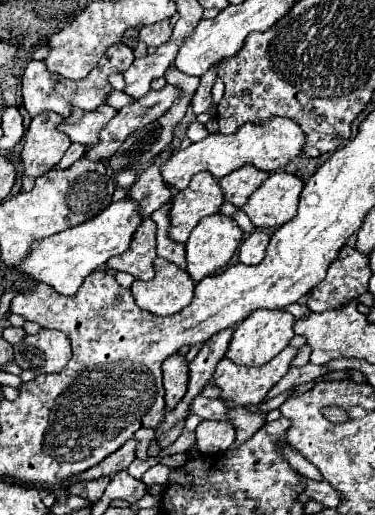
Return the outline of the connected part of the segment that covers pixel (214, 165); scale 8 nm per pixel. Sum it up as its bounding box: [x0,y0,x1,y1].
[162,117,306,189]

